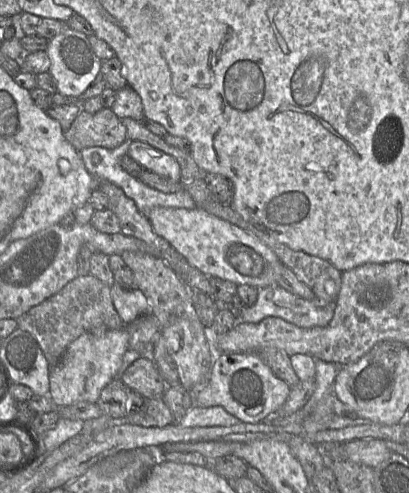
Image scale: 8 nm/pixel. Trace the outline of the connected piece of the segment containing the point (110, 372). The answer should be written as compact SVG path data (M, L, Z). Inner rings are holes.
M125 326L103 334L84 333L71 342L58 364L49 370L49 392L56 407L81 401L96 403L103 388L116 378L123 356L129 348L128 341L129 335Z

